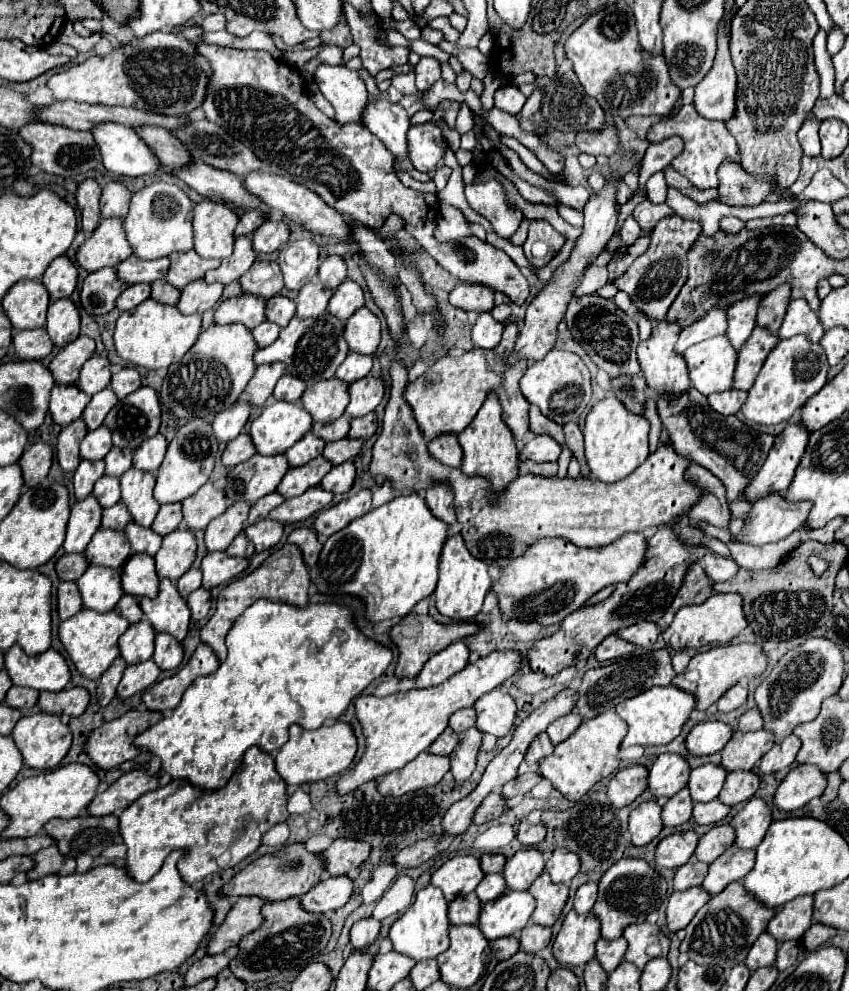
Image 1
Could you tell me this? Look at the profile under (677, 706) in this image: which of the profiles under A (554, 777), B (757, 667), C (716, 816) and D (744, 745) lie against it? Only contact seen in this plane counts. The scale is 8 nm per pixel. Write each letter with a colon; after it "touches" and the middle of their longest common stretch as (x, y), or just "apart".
A: touches (625, 724)
B: touches (687, 692)
C: apart
D: apart

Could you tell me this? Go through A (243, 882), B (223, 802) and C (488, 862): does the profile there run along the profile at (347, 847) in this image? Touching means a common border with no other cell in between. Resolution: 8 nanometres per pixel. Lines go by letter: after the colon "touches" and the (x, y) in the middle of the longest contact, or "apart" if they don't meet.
A: touches (324, 864)
B: apart
C: apart

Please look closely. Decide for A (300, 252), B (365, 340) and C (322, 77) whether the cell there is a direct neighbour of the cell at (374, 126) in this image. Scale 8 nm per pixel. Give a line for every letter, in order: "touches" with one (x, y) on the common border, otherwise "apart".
A: apart
B: apart
C: touches (364, 108)

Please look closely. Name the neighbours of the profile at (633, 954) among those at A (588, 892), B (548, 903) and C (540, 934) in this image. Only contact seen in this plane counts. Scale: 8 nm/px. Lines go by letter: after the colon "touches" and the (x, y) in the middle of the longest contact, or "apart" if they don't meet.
A: apart
B: apart
C: apart

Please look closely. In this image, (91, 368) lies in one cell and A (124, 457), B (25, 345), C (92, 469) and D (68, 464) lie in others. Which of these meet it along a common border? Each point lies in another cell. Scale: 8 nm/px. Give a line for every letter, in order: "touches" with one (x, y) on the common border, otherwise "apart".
A: apart
B: apart
C: apart
D: apart

